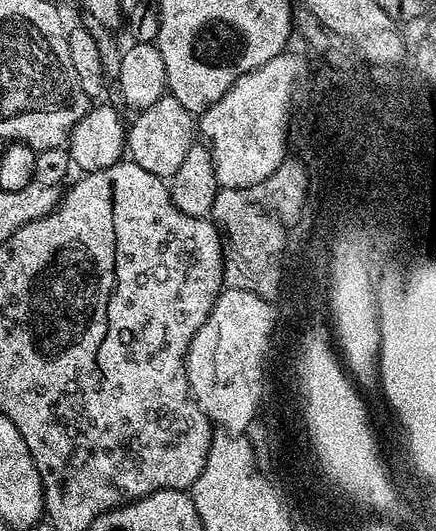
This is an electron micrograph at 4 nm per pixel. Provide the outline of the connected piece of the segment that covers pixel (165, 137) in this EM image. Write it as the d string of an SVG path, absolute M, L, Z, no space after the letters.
M164 96L161 100L157 100L157 104L149 104L149 108L138 111L134 117L135 119L132 122L130 119L127 126L126 153L129 155L130 161L135 162L141 168L145 168L145 172L153 172L153 176L157 176L158 178L164 180L174 178L177 168L181 168L181 164L185 161L185 156L189 156L189 148L196 145L196 115L190 114L185 108L185 104L181 104L181 100Z

